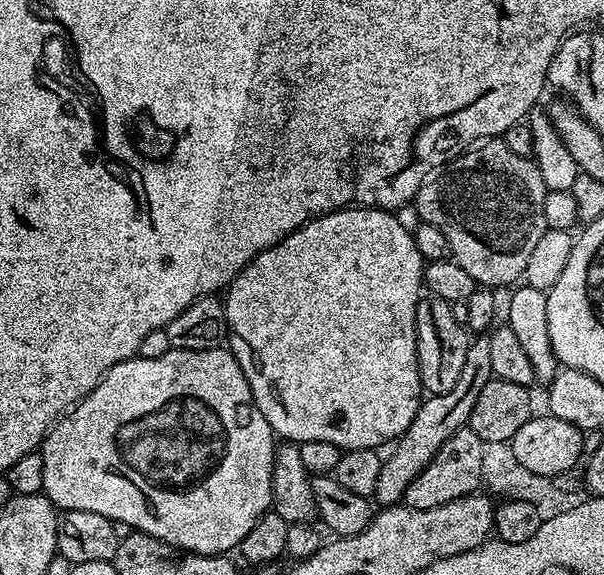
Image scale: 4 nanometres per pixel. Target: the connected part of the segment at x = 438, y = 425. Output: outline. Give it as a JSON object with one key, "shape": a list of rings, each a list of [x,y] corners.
{"shape":[[[481,335],[470,340],[467,360],[463,363],[463,375],[459,375],[455,387],[451,387],[451,391],[426,396],[411,427],[407,427],[405,434],[392,446],[393,454],[382,460],[379,483],[375,483],[373,492],[378,506],[396,505],[404,498],[407,487],[419,475],[419,471],[423,471],[423,467],[427,467],[427,463],[435,459],[439,447],[443,447],[443,443],[447,443],[447,439],[451,439],[455,431],[468,426],[471,407],[475,407],[479,391],[483,391],[486,383],[492,380],[494,375],[491,371],[491,343],[488,336]]]}

